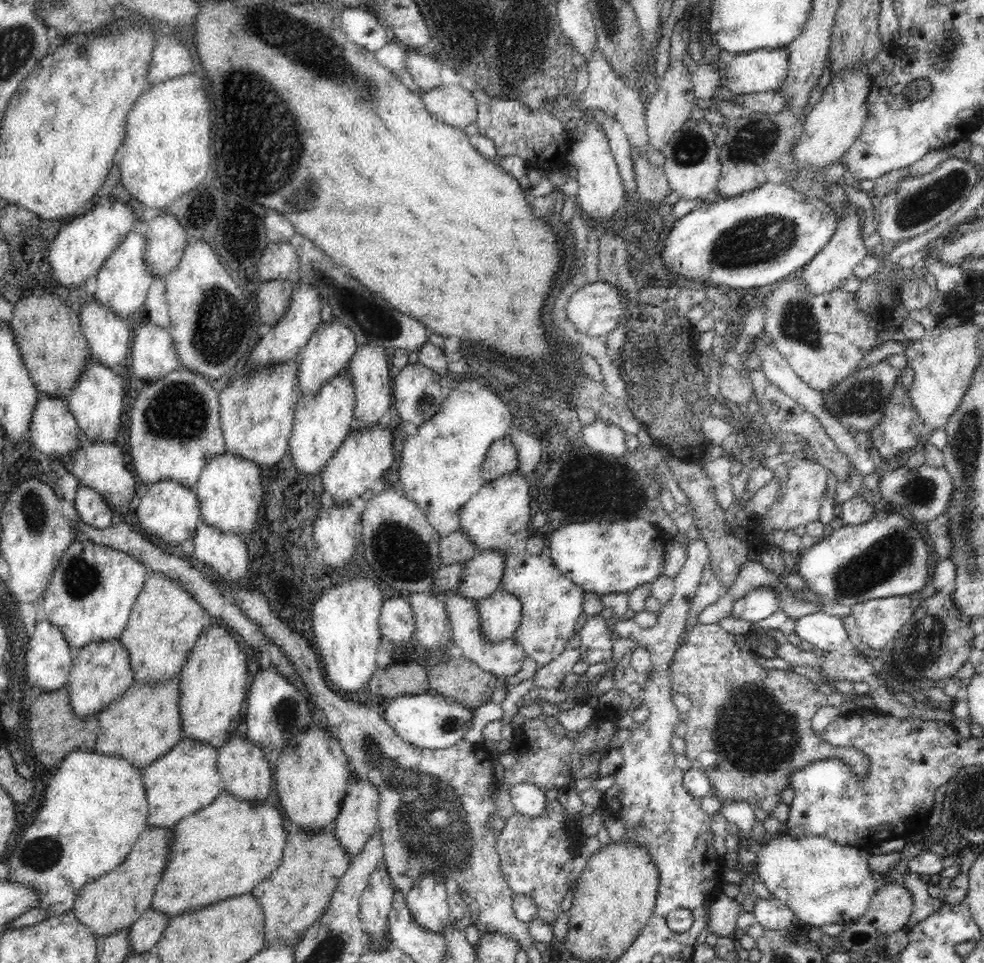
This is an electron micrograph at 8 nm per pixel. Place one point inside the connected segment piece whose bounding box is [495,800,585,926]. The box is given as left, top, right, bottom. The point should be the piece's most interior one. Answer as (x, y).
(537, 854)

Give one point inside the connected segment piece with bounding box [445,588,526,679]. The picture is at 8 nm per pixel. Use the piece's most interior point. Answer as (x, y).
(505, 659)

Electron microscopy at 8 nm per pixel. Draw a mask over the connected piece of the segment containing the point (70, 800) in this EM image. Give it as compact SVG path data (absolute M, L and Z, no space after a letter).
M93 749L70 750L52 773L36 818L26 826L17 840L18 844L10 852L6 860L8 876L5 879L33 886L37 894L35 908L45 910L49 916L73 910L84 884L120 866L140 832L146 830L149 805L142 777L142 769L116 755L96 754Z

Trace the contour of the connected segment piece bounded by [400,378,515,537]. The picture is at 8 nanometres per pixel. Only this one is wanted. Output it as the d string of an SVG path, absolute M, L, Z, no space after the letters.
M475 378L465 379L450 392L437 414L420 425L416 435L406 438L401 452L400 491L424 511L428 522L441 537L461 528L459 523L461 508L486 484L481 475L481 466L488 448L496 439L500 440L506 436L510 425L514 424L512 419L514 415L513 407L509 408L496 392Z

